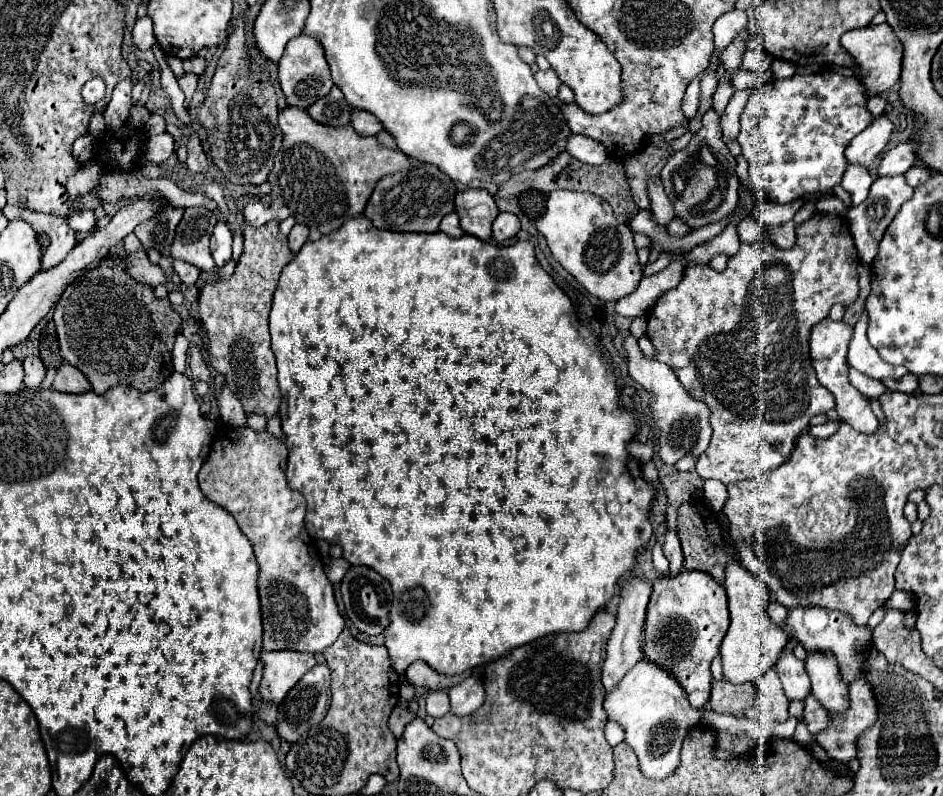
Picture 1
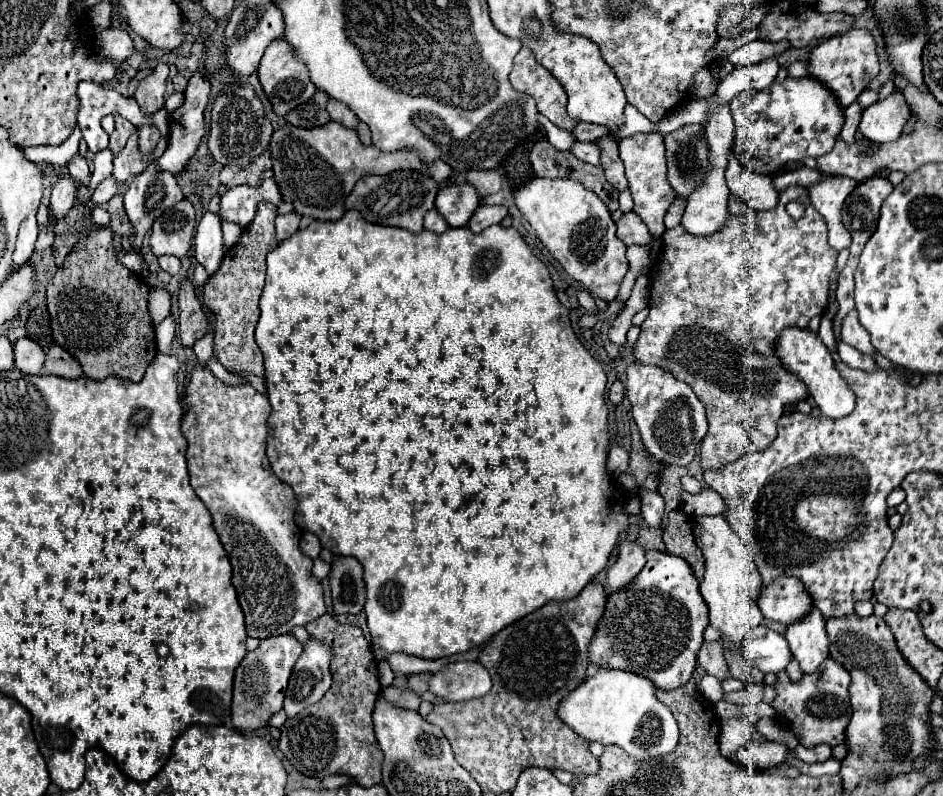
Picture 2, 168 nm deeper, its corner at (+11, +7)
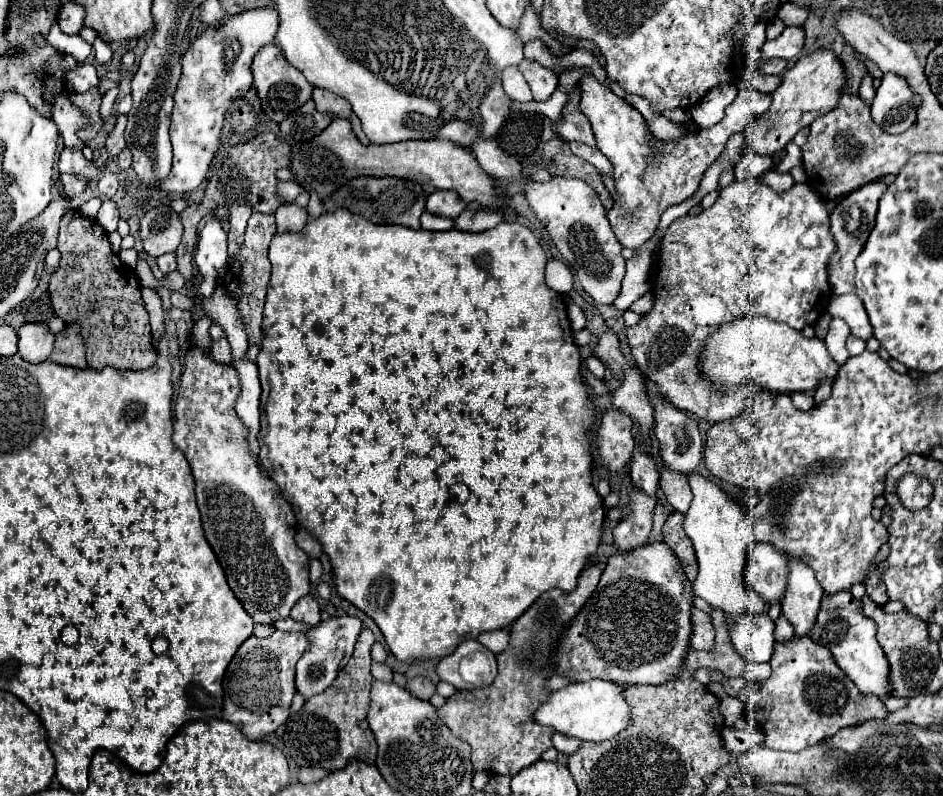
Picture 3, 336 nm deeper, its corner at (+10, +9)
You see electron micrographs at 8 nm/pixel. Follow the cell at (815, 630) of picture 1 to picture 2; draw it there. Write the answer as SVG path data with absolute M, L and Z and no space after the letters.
M780 578L774 586L760 590L758 606L764 618L780 622L784 626L796 624L814 610L814 602L810 594L806 594L802 582L792 578Z

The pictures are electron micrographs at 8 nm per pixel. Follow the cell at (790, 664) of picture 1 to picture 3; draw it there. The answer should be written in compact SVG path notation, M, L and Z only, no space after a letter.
M747 612L729 616L729 638L733 648L749 662L769 662L773 654L773 620L765 612Z

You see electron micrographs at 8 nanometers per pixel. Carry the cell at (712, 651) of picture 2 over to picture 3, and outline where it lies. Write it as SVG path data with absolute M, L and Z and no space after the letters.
M693 606L691 608L691 624L693 624L693 632L691 632L689 646L695 650L711 650L715 632L713 632L709 614L705 614L703 610Z

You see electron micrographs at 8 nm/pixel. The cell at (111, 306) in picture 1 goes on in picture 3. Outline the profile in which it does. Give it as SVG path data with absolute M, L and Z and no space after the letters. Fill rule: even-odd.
M69 210L61 218L59 246L61 264L51 274L49 294L55 314L63 322L79 322L81 334L87 346L89 368L101 370L113 366L117 370L145 370L157 360L157 350L151 342L151 328L145 304L141 300L139 280L135 270L125 266L117 254L111 254L107 232L97 220L81 216L77 210ZM115 312L123 312L129 318L125 328L115 328L111 318Z

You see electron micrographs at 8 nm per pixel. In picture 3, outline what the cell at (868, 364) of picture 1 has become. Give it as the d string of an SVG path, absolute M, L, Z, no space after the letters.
M845 294L845 296L835 296L827 308L827 312L835 318L841 318L847 322L847 326L851 328L853 336L859 336L863 340L867 340L873 332L871 332L871 324L867 318L867 312L863 308L863 302L859 300L857 294Z

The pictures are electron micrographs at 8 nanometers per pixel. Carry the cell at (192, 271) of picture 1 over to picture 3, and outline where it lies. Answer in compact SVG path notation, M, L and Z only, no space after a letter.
M163 254L161 258L157 258L157 266L163 274L169 274L177 268L177 262L175 262L175 254Z

